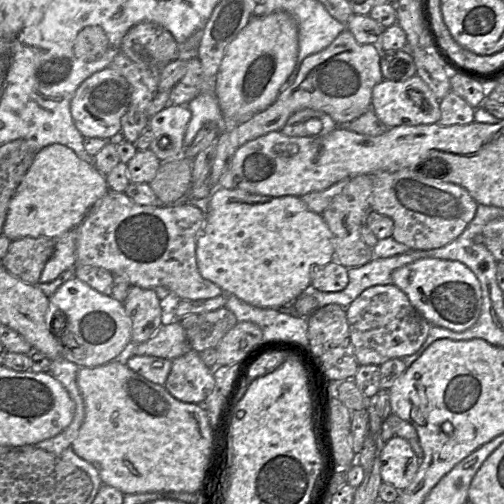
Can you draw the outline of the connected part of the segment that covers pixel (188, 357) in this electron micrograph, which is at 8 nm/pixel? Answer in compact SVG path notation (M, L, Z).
M193 349L171 361L164 387L181 402L202 404L215 385L211 368L204 364L200 354Z

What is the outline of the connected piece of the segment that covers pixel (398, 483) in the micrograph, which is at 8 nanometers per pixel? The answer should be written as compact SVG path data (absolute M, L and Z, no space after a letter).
M396 435L385 443L380 460L382 482L391 484L399 491L410 485L420 464L409 441Z

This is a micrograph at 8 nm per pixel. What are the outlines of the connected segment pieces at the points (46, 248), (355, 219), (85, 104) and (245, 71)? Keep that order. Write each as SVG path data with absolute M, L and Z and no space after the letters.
M23 237L11 242L7 253L1 259L1 265L14 277L21 281L37 285L40 282L41 273L50 259L55 248L55 240L48 237Z
M361 174L350 178L345 188L336 195L330 205L324 210L322 216L334 236L334 260L346 268L360 267L374 258L373 248L365 243L361 235L364 218L370 208L370 199L373 191L372 175Z
M106 67L85 79L76 89L70 102L70 112L76 128L83 137L108 140L121 131L121 118L130 103L128 81L112 67Z
M283 11L251 17L246 26L226 47L215 76L215 95L223 117L236 125L270 106L279 95L279 88L292 72L298 56L298 28L293 17Z

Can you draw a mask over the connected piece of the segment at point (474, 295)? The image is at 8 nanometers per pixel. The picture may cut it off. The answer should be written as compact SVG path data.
M423 258L394 270L392 284L407 295L415 309L432 325L462 332L471 328L480 316L481 285L473 271L462 262Z

